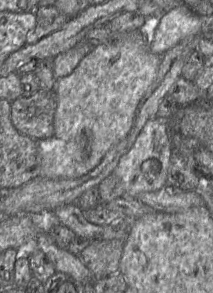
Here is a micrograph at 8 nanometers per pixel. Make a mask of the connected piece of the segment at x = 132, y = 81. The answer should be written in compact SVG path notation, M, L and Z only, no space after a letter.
M146 32L143 42L113 42L93 46L70 75L58 79L54 88L57 96L54 134L37 141L39 177L75 179L93 170L104 155L127 135L140 100L157 77L160 62L161 56L152 53L147 45Z

